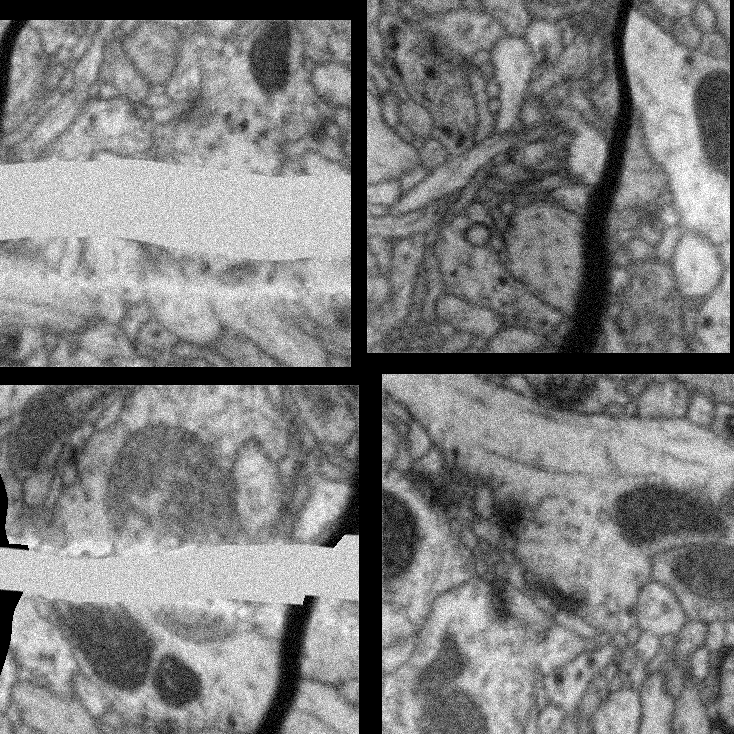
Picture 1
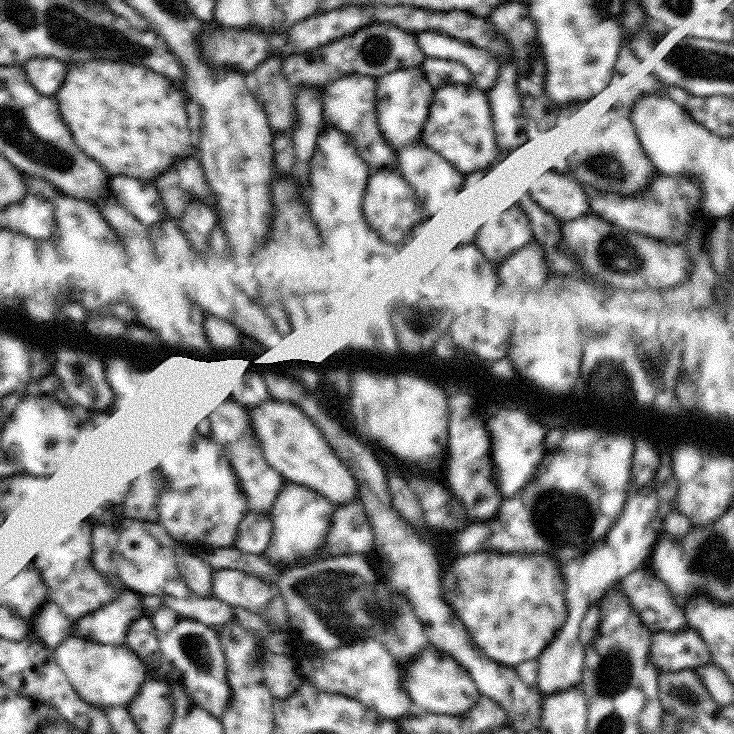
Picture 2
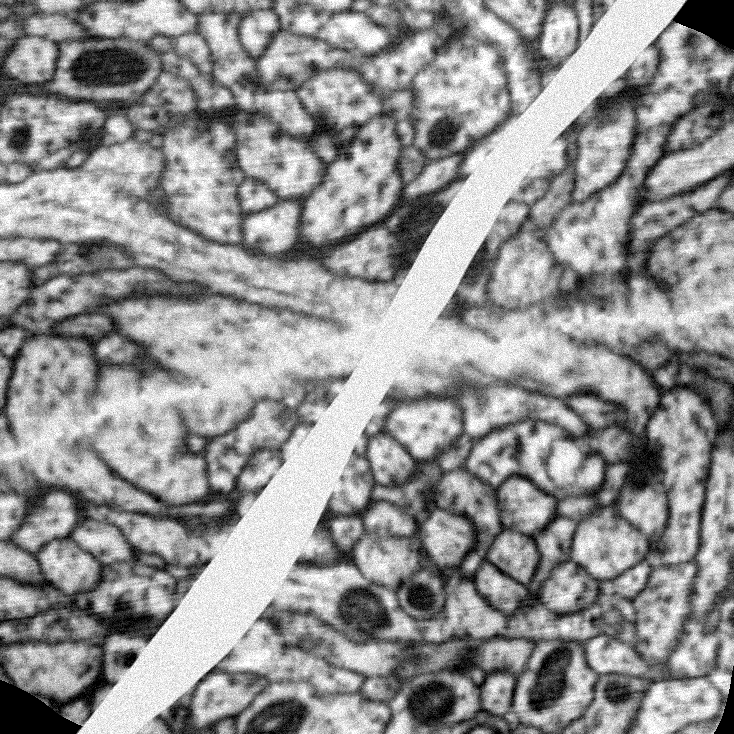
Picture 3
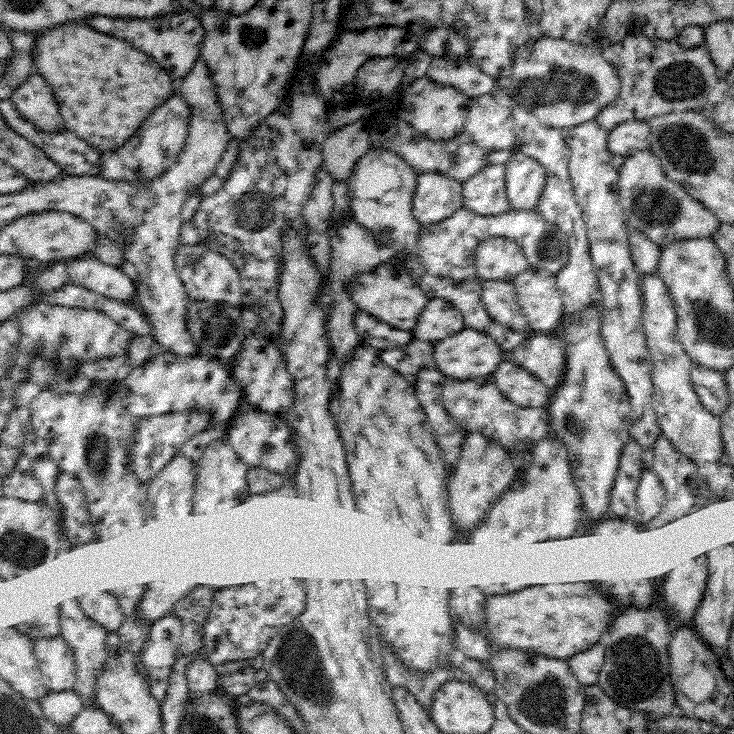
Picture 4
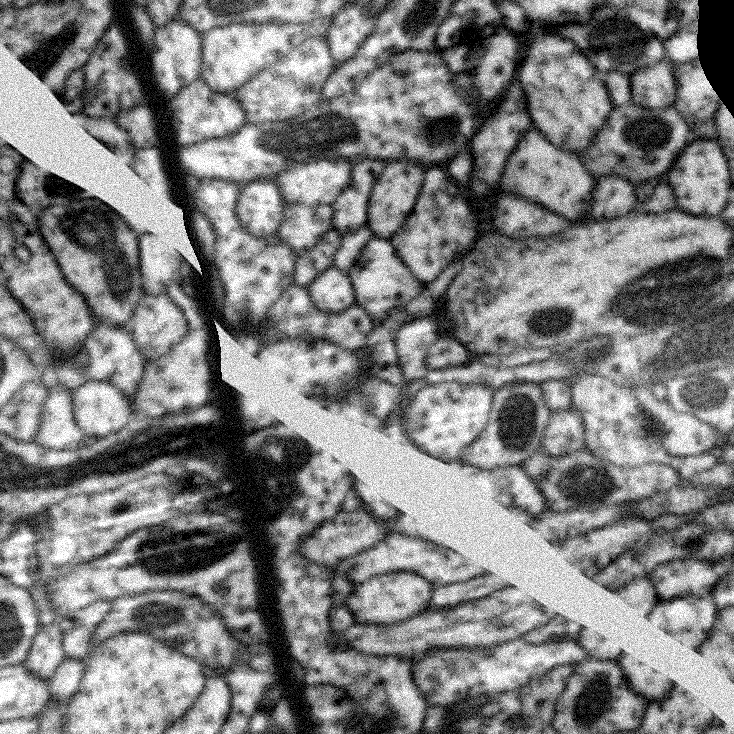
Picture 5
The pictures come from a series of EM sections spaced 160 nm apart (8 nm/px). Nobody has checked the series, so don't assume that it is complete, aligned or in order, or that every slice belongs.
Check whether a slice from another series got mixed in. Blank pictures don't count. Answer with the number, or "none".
1

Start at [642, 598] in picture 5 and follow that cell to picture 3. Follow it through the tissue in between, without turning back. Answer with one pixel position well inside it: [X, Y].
[255, 32]

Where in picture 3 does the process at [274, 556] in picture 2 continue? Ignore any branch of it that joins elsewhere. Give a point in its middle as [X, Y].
[272, 231]

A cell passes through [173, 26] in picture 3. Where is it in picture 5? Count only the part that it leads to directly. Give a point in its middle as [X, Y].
[696, 579]

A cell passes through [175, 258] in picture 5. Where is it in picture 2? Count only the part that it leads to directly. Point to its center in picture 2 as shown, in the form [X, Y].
[460, 126]

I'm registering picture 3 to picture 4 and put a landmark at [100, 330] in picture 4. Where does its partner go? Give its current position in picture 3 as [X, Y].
[464, 126]

